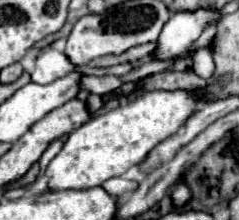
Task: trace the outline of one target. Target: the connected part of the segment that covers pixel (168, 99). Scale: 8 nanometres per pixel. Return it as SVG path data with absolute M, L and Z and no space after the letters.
M145 91L143 95L135 97L129 103L119 105L117 109L111 109L105 113L95 113L85 125L81 125L73 133L69 133L59 155L47 165L45 175L49 177L49 189L53 189L53 191L91 189L91 187L97 187L111 177L123 175L133 165L143 163L145 155L149 155L149 151L157 143L161 143L169 135L173 135L185 123L185 119L189 119L189 115L193 115L193 111L197 111L197 105L199 105L197 91Z

